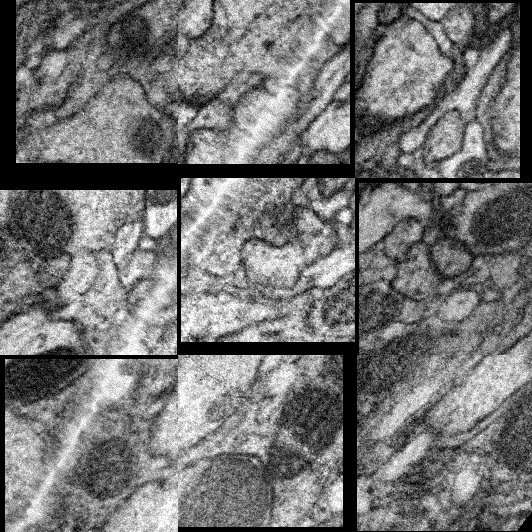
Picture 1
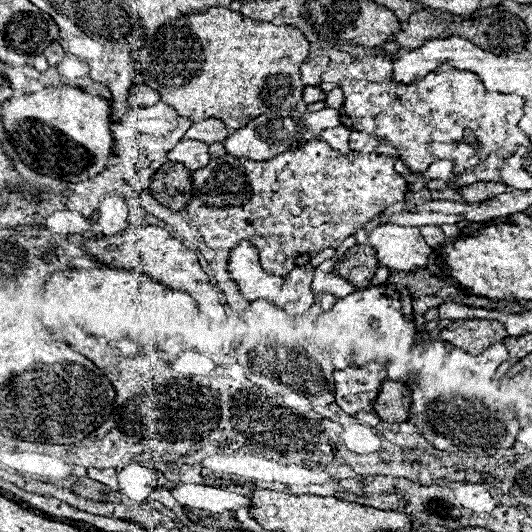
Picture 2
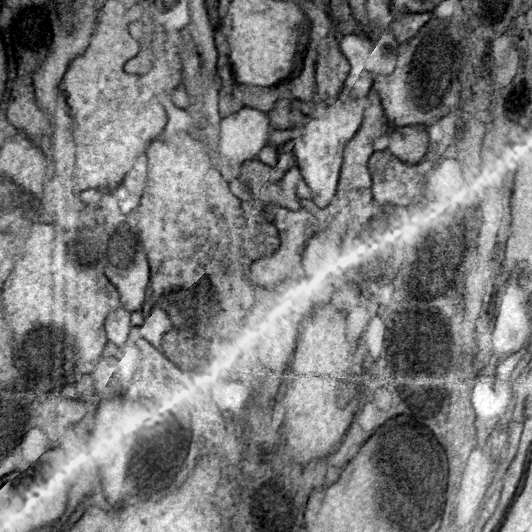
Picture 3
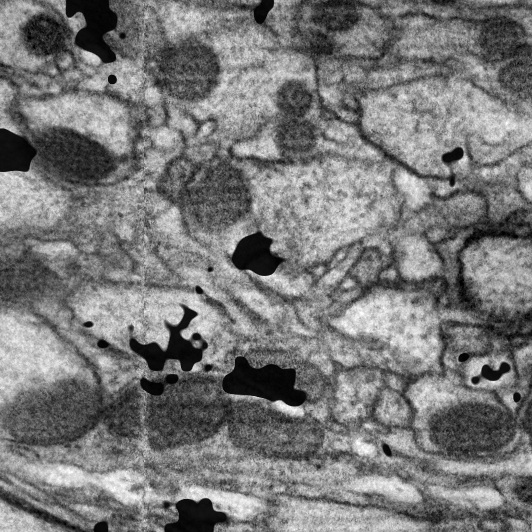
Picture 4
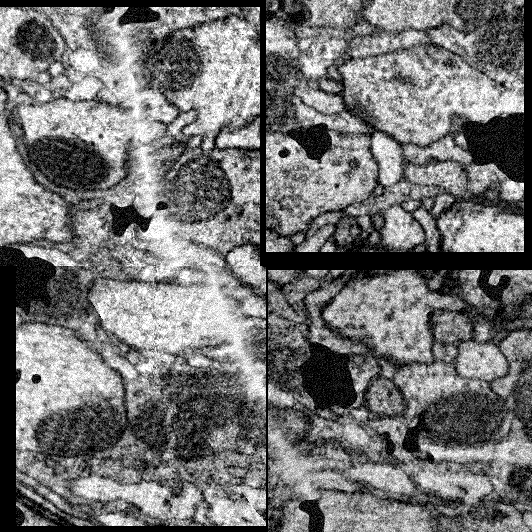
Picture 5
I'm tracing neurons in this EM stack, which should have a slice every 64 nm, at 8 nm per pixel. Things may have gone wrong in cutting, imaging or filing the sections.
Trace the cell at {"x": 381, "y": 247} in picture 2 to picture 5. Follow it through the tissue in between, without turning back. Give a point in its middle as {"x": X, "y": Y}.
{"x": 401, "y": 231}

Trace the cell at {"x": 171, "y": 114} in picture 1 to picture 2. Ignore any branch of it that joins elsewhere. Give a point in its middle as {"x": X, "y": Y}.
{"x": 312, "y": 95}

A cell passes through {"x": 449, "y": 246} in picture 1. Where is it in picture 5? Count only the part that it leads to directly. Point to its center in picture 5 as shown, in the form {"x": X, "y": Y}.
{"x": 384, "y": 397}

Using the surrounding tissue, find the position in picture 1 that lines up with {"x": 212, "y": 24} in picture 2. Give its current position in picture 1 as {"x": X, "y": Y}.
{"x": 61, "y": 144}

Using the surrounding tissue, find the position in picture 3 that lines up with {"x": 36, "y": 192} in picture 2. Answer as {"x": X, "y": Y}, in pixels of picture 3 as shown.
{"x": 200, "y": 473}

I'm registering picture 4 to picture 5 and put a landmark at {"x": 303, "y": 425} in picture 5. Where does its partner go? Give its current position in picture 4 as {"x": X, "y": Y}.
{"x": 314, "y": 439}

